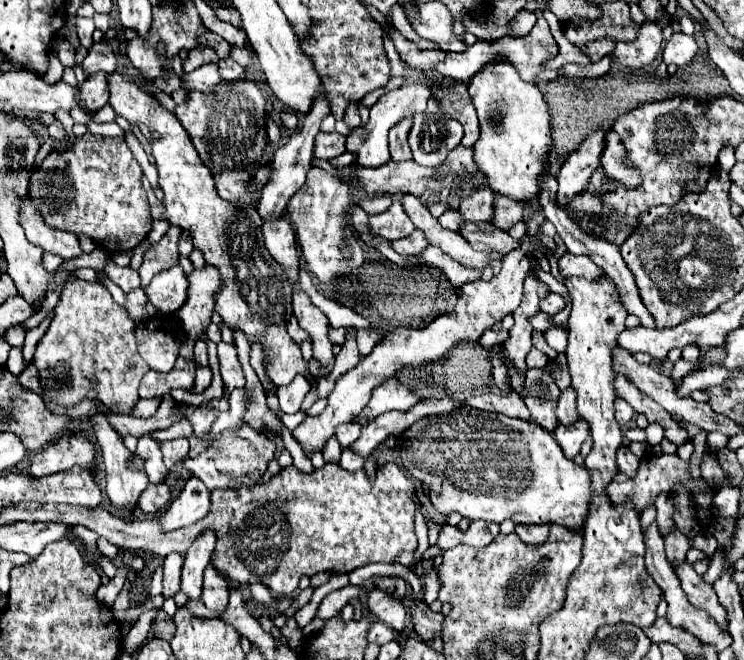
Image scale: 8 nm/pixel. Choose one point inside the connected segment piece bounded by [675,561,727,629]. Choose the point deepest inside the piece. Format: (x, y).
(700, 595)

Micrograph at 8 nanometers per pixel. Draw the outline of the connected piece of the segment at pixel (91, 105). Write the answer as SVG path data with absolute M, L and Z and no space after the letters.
M95 73L89 77L85 83L79 85L79 95L77 95L77 105L85 107L91 113L97 113L101 107L107 105L107 75L105 73Z

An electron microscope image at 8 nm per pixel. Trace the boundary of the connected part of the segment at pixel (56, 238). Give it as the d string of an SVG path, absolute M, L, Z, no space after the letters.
M29 195L23 197L23 207L21 207L21 213L19 213L19 223L25 229L25 235L27 235L27 239L31 243L43 247L49 253L57 253L65 261L83 253L81 247L79 247L79 239L73 233L53 229L53 227L49 227L45 223L41 211L37 209L35 201Z

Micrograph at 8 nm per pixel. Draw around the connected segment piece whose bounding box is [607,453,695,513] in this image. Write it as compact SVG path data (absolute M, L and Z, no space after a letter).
M663 453L661 457L647 455L647 457L641 459L637 477L635 477L635 479L627 479L627 475L619 473L619 475L615 477L615 481L607 487L607 495L609 495L609 499L611 499L615 505L631 499L633 505L635 505L635 509L641 513L647 505L655 503L655 499L657 499L659 493L663 493L663 491L675 491L675 487L681 485L681 483L689 485L691 489L695 487L695 481L693 481L691 475L689 475L689 461L679 459L679 455L665 455L665 453Z

